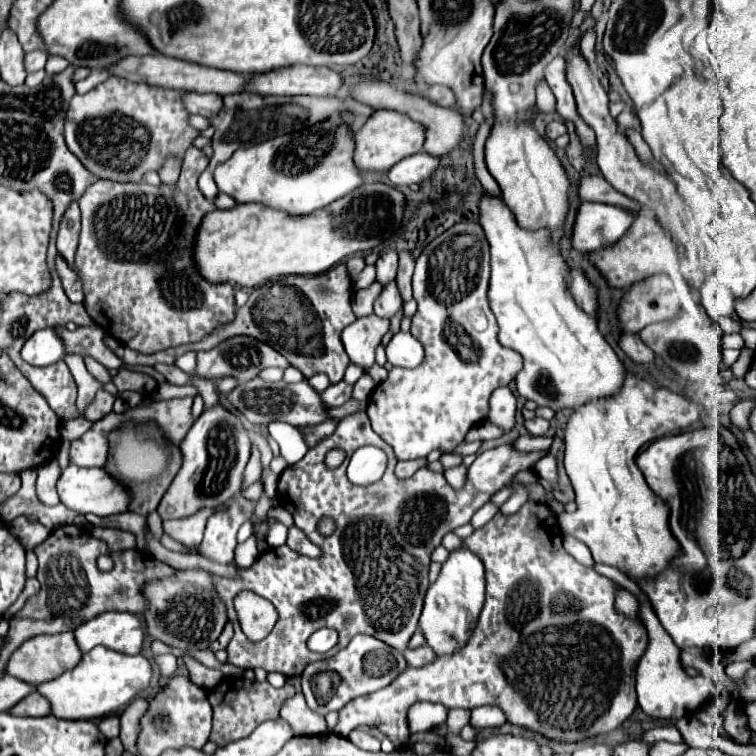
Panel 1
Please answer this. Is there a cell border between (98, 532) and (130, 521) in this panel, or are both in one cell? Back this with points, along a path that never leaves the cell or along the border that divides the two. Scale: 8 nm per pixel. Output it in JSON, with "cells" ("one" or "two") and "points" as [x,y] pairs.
{"cells":"two","points":[[89,526],[115,527],[119,528],[119,530],[126,530],[127,532],[130,532],[131,534],[135,535],[135,549]]}

